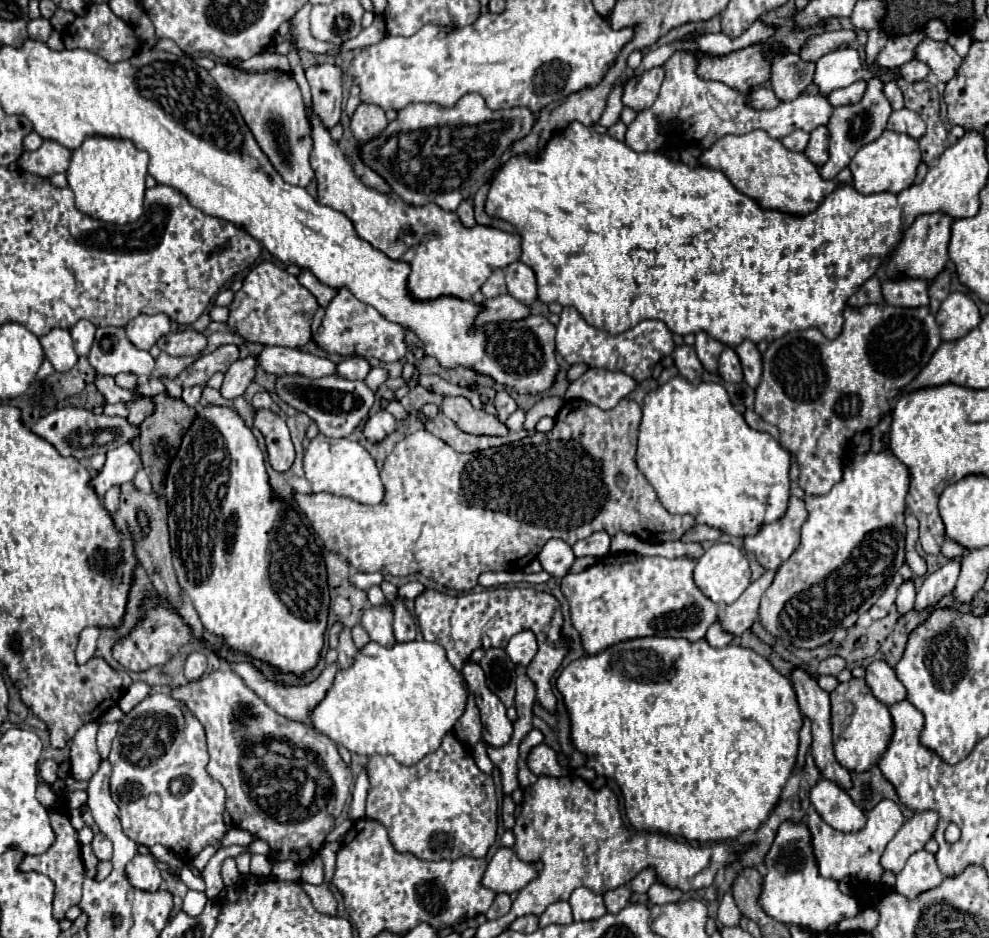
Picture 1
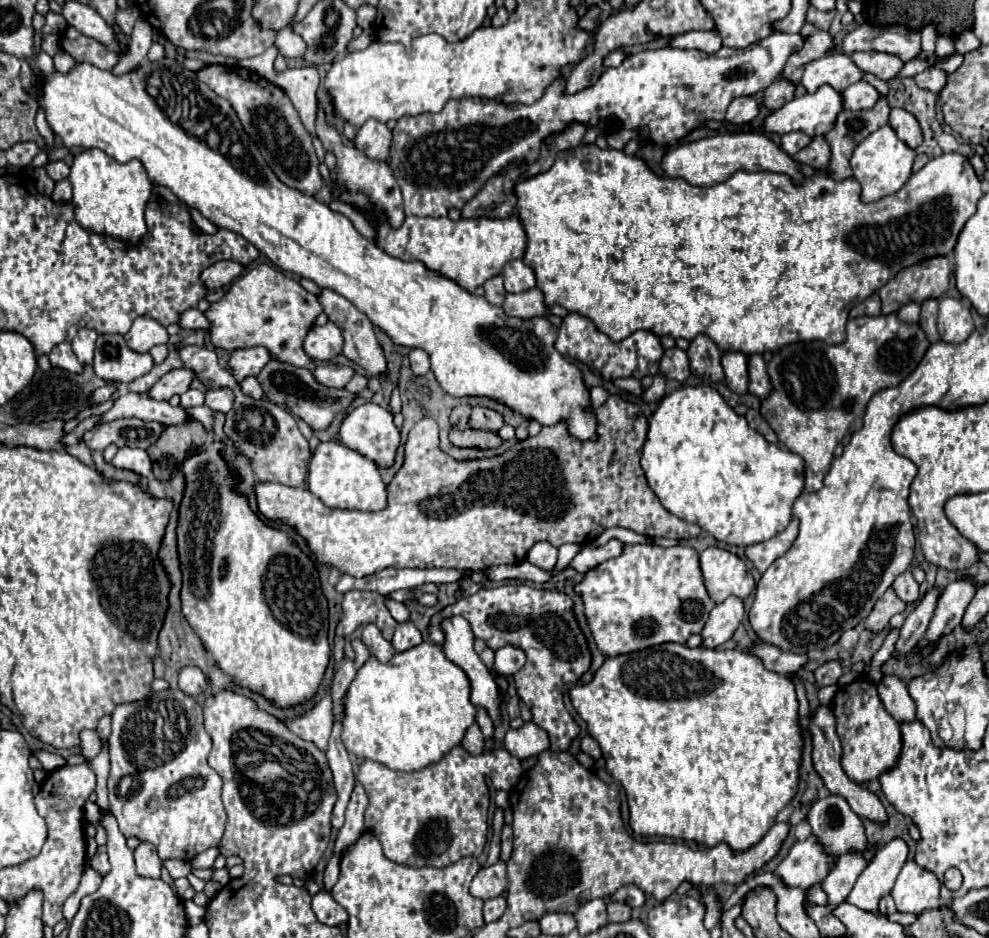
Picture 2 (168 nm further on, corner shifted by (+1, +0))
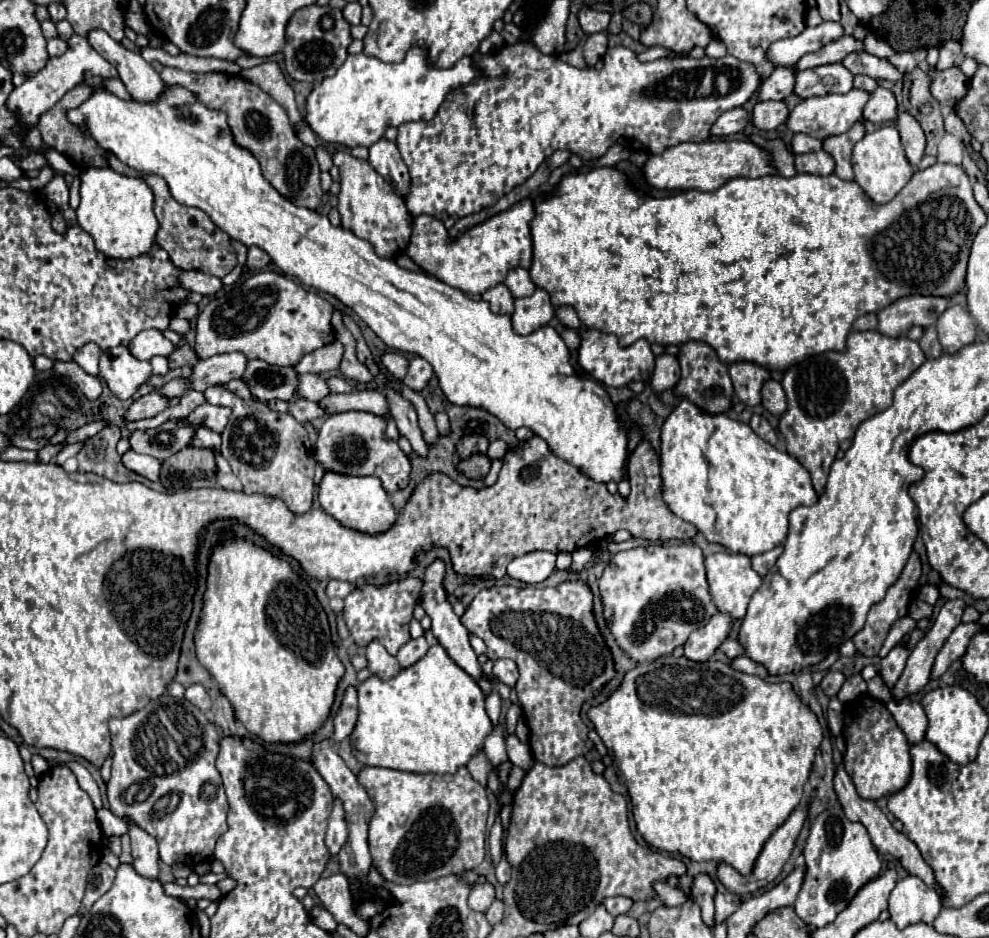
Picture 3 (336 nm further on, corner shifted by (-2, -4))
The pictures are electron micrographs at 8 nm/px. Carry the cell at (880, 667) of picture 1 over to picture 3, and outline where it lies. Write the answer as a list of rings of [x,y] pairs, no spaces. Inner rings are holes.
[[[892,698],[886,706],[894,716],[896,724],[900,726],[900,730],[906,734],[910,744],[918,744],[920,740],[924,740],[928,720],[920,702],[912,702],[910,698],[902,698],[902,700]]]

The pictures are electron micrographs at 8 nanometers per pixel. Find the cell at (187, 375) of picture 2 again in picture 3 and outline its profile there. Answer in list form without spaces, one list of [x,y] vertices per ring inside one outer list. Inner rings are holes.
[[[158,390],[142,396],[140,400],[136,400],[130,410],[126,412],[126,420],[140,420],[140,418],[152,418],[160,412],[164,412],[170,404],[170,398],[160,394]]]

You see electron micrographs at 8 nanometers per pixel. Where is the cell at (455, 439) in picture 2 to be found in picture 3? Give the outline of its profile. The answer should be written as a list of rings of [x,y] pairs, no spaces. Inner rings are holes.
[[[472,454],[458,462],[458,470],[470,478],[484,478],[490,470],[492,460],[486,454]]]

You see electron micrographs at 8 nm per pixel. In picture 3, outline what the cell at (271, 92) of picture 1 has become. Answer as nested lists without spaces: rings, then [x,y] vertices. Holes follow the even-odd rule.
[[[164,68],[160,72],[166,84],[184,84],[190,92],[196,92],[208,108],[220,108],[228,116],[228,124],[236,142],[242,148],[248,148],[262,166],[264,178],[280,192],[284,198],[292,200],[294,204],[306,206],[316,210],[322,202],[322,188],[320,188],[320,168],[314,156],[314,148],[306,146],[290,126],[286,110],[260,86],[252,84],[250,80],[238,74],[224,74],[224,72],[182,72],[178,68]]]

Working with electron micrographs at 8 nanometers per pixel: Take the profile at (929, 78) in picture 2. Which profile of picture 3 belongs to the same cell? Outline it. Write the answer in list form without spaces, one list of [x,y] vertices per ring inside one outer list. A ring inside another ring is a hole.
[[[956,66],[948,70],[936,70],[932,76],[930,90],[940,104],[946,102],[948,106],[956,106],[964,92],[968,92],[968,78]]]

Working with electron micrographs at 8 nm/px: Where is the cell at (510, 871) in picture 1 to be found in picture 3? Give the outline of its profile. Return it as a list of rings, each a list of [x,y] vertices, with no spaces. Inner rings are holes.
[[[484,882],[484,884],[476,884],[470,892],[470,898],[468,898],[468,904],[472,910],[478,910],[478,912],[486,912],[492,904],[492,900],[496,898],[496,890],[490,882]]]

